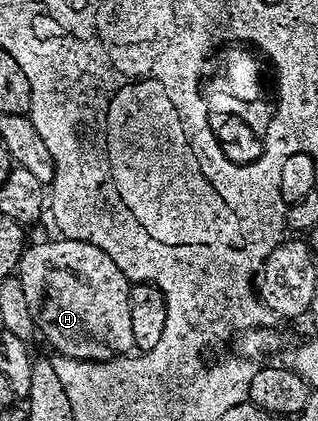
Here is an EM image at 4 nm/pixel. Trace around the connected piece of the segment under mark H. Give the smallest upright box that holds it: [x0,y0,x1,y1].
[17,238,135,363]

